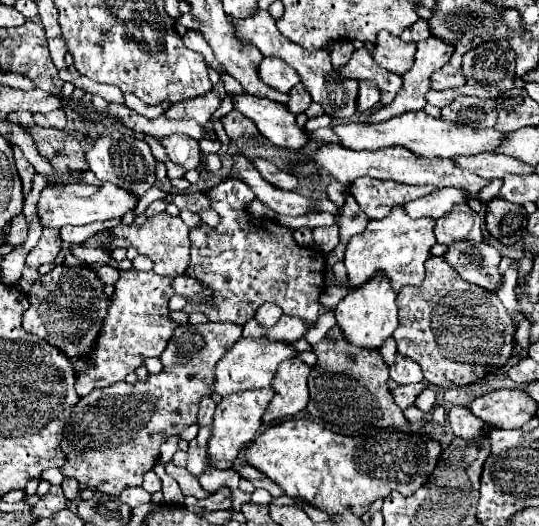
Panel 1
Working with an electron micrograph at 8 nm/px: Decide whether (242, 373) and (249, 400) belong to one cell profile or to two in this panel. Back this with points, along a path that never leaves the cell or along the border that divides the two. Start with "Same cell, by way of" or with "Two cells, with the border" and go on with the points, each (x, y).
Two cells, with the border (223, 398), (232, 396), (234, 393), (241, 393), (244, 391), (254, 389), (263, 389), (268, 388), (270, 386)

